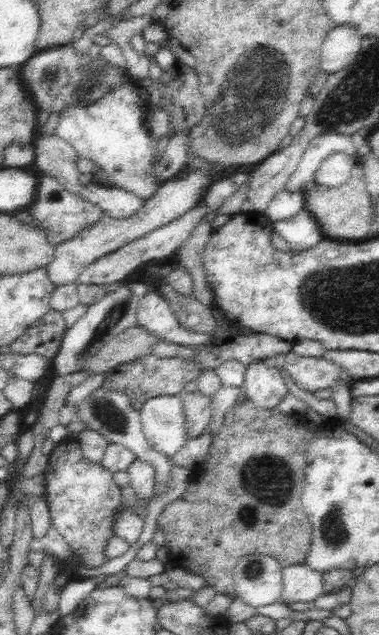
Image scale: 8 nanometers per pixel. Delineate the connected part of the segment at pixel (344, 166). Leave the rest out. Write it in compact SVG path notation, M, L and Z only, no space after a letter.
M341 152L333 153L321 163L312 184L326 187L341 186L357 164L359 161L356 157L351 158Z

